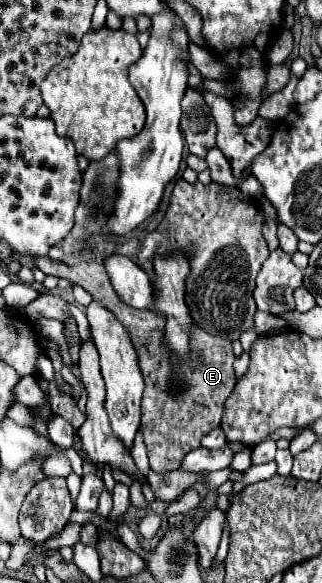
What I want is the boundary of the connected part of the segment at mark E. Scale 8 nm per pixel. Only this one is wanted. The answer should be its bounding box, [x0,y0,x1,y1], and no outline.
[33,257,237,473]

